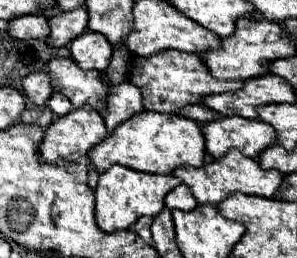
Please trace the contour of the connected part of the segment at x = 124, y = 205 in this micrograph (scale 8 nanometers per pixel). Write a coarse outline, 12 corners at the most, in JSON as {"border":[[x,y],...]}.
{"border":[[112,166],[98,178],[96,224],[128,230],[158,216],[180,180]]}

